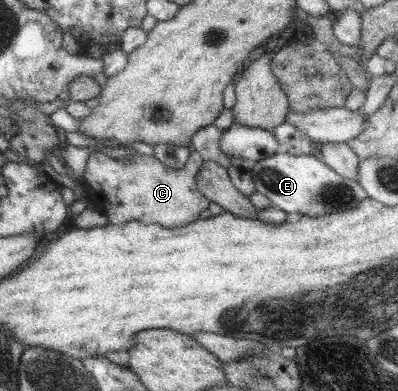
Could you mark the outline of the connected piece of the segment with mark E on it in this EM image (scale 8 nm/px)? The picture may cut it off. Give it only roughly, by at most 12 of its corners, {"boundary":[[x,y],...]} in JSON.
{"boundary":[[312,154],[252,163],[255,191],[290,217],[354,209],[358,182]]}

